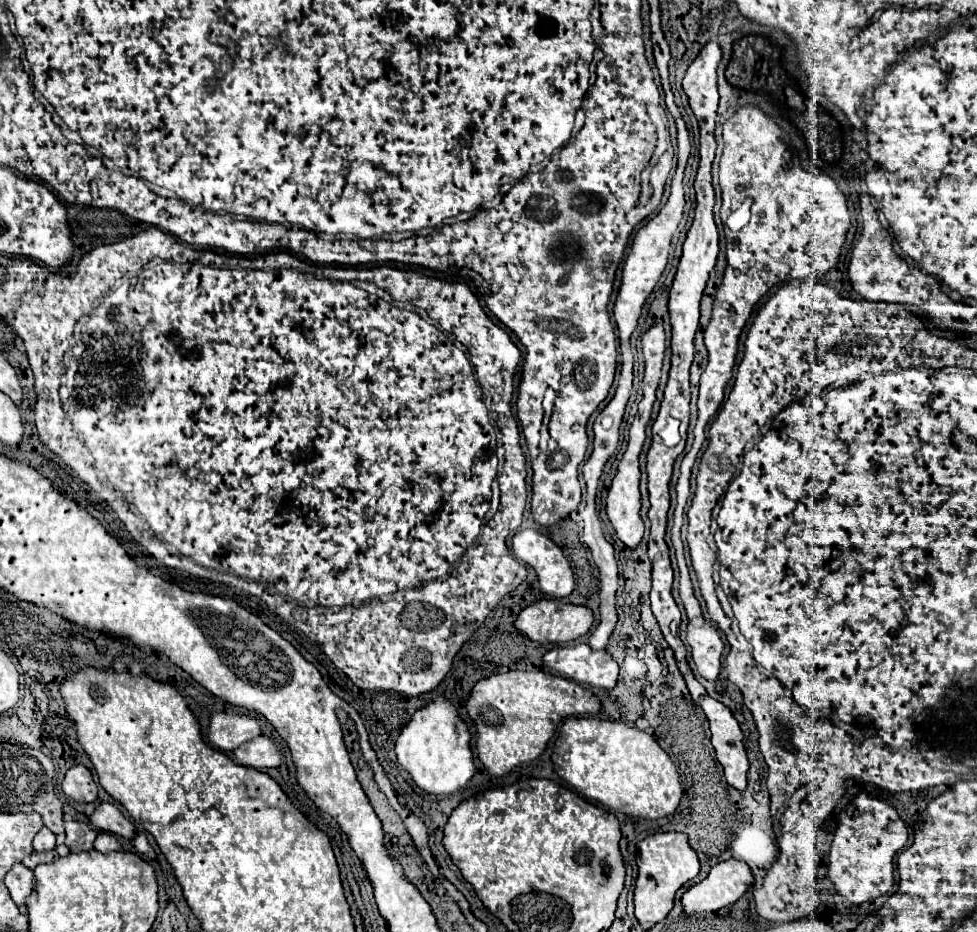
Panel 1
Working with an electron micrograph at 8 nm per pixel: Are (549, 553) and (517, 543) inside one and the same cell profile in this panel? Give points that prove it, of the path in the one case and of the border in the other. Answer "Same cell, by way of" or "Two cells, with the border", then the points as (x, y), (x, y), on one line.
Same cell, by way of (533, 552)

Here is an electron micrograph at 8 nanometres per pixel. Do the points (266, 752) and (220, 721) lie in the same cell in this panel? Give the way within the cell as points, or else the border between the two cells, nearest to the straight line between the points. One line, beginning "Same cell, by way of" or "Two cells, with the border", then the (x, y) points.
Two cells, with the border (229, 754), (232, 752), (232, 749), (238, 748), (241, 744), (247, 743), (249, 740), (255, 739), (257, 736), (262, 735)

